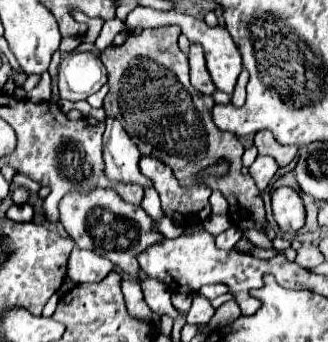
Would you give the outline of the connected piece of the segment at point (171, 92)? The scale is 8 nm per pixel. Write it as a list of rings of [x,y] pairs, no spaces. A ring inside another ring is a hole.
[[[162,26],[148,28],[140,36],[128,36],[126,44],[120,48],[106,48],[102,52],[102,62],[108,70],[110,92],[104,100],[104,110],[108,116],[116,116],[122,120],[120,124],[128,132],[130,140],[138,146],[142,156],[154,156],[160,162],[168,164],[178,178],[178,182],[192,182],[194,172],[202,172],[216,164],[216,160],[226,158],[230,162],[230,170],[224,176],[200,176],[212,190],[220,190],[230,204],[230,216],[234,224],[244,228],[264,230],[266,214],[260,198],[260,190],[256,188],[250,176],[244,176],[242,170],[242,154],[244,146],[230,132],[222,132],[210,118],[214,100],[212,96],[204,96],[196,92],[190,84],[188,76],[188,58],[178,48],[180,28]]]

